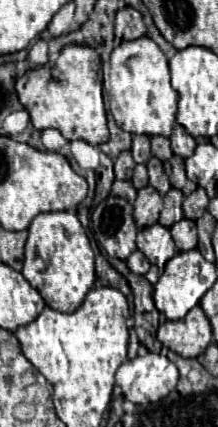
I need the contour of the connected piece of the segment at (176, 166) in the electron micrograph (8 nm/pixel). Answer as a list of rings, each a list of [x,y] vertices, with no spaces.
[[[177,155],[171,157],[171,177],[169,179],[171,179],[171,185],[175,189],[183,191],[185,195],[189,195],[189,193],[193,193],[193,189],[197,189],[197,185],[193,181],[189,181],[187,175],[185,175],[183,157],[177,157]]]

